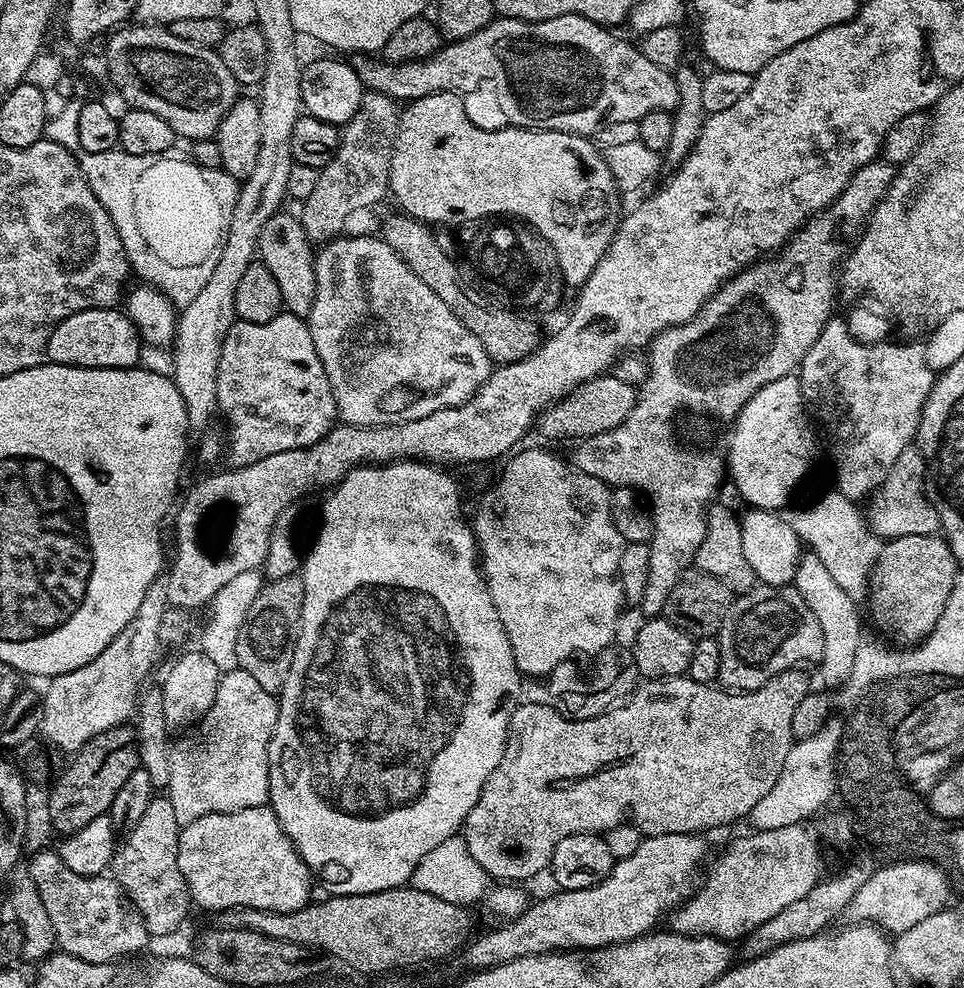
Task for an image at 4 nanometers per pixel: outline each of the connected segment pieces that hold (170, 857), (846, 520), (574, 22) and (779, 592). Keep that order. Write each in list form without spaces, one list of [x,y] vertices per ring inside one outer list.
[[[153,795],[150,806],[138,818],[138,826],[134,826],[123,837],[122,843],[117,847],[110,865],[110,875],[119,884],[120,889],[128,897],[137,910],[140,911],[144,925],[148,927],[149,937],[168,936],[176,932],[184,924],[190,909],[188,887],[182,878],[182,870],[178,870],[178,842],[182,825],[174,818],[174,806],[170,806],[167,795]]]
[[[830,488],[816,504],[810,508],[787,513],[785,520],[792,527],[797,538],[807,545],[812,554],[822,560],[823,565],[842,590],[852,600],[860,602],[863,596],[865,599],[870,588],[869,561],[873,559],[874,550],[881,547],[882,540],[869,528],[865,513],[861,510],[859,512],[856,508],[859,507],[855,501],[846,498],[835,488]]]
[[[578,12],[535,22],[496,18],[478,30],[478,34],[445,43],[440,51],[424,60],[390,64],[372,54],[356,54],[350,63],[365,89],[386,94],[397,102],[411,102],[439,92],[465,94],[483,83],[494,83],[498,91],[503,94],[512,92],[516,99],[516,104],[509,103],[507,109],[517,128],[548,129],[591,137],[592,132],[607,124],[635,125],[648,112],[675,112],[680,97],[675,75],[667,68],[654,66],[635,43],[627,44],[612,32],[615,31],[603,24],[595,24]]]
[[[760,584],[737,595],[718,633],[720,642],[719,683],[728,690],[755,692],[763,684],[797,666],[819,661],[823,632],[818,618],[793,586]]]

